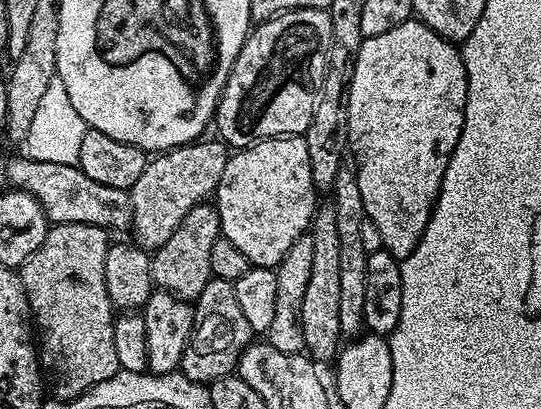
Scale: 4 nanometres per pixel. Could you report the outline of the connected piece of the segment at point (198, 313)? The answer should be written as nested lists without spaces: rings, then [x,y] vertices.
[[[212,278],[195,301],[193,332],[181,358],[179,370],[192,383],[206,385],[221,379],[224,375],[234,374],[242,353],[249,346],[254,335],[251,325],[247,325],[243,312],[239,310],[239,301],[235,301],[233,284]]]

